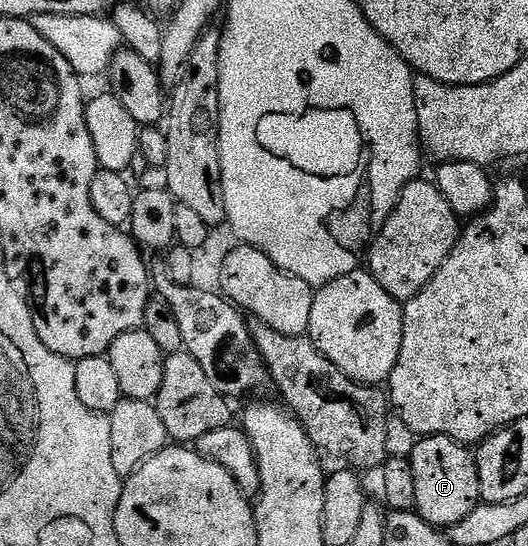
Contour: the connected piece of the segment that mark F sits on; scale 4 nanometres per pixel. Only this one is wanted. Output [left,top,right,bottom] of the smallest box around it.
[408,436,480,530]

